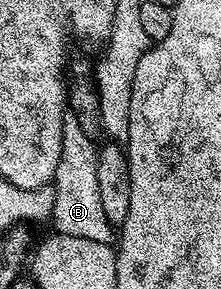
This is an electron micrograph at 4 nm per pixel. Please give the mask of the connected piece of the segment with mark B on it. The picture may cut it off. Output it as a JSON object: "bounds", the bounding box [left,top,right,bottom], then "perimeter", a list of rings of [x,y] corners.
{"bounds":[51,114,116,244],"perimeter":[[[72,114],[64,116],[62,149],[52,180],[54,207],[51,222],[56,233],[72,238],[90,239],[92,242],[113,244],[116,239],[114,226],[109,223],[106,211],[99,200],[97,173],[97,144],[88,138]]]}

